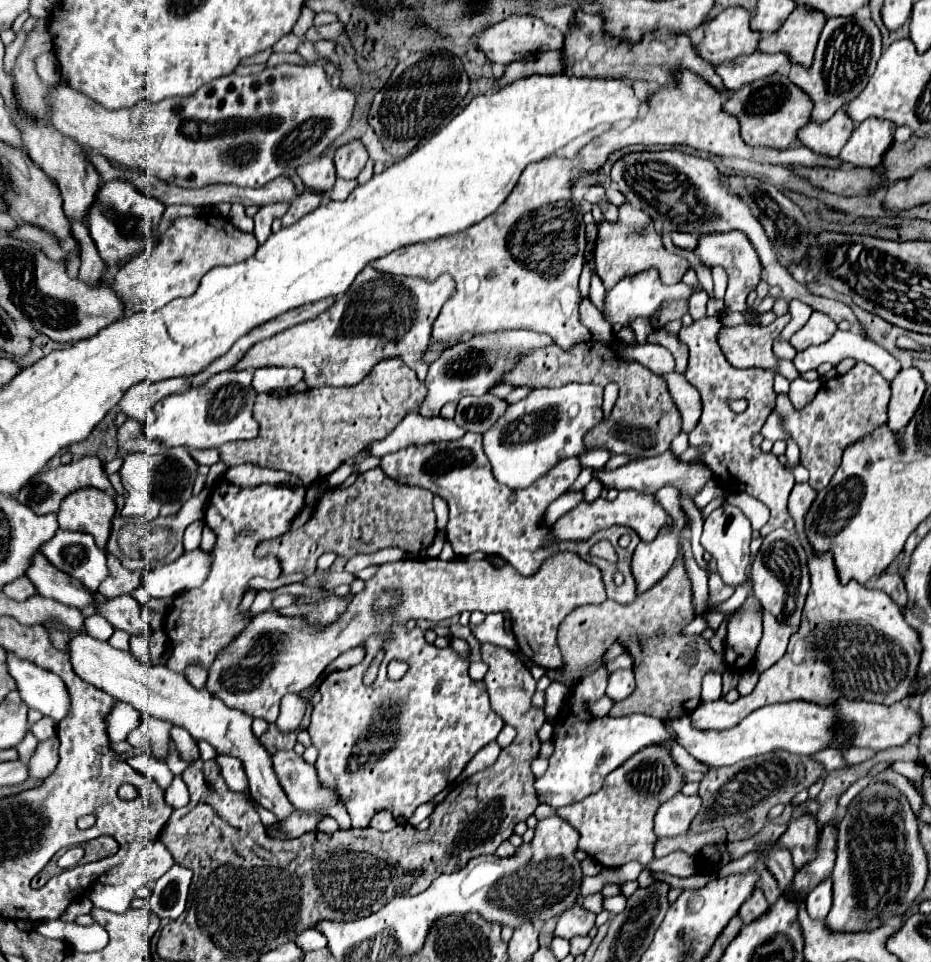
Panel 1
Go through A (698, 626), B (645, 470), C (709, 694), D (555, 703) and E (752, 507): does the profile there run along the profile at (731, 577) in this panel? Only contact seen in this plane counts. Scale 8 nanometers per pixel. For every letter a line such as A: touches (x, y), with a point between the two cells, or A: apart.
A: apart
B: touches (701, 535)
C: apart
D: apart
E: touches (742, 513)

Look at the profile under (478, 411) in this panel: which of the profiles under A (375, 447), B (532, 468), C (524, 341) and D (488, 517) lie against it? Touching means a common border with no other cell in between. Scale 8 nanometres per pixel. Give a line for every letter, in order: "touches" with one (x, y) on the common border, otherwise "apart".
A: touches (459, 425)
B: touches (496, 420)
C: touches (473, 396)
D: touches (474, 432)

